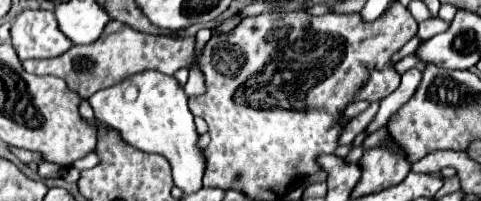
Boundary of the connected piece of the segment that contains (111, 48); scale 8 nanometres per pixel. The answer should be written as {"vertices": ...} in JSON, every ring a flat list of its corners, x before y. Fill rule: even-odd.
{"vertices":[[112,21,104,27,100,39,90,45,70,47,64,55,52,59,28,59,24,69,34,75,56,75,68,83,68,89,78,93,82,99,88,99,98,89,120,83,120,79,140,73,146,69,158,69,166,75,174,75,180,67,188,67,194,57,194,39,192,37,164,37,140,33,126,23]]}

